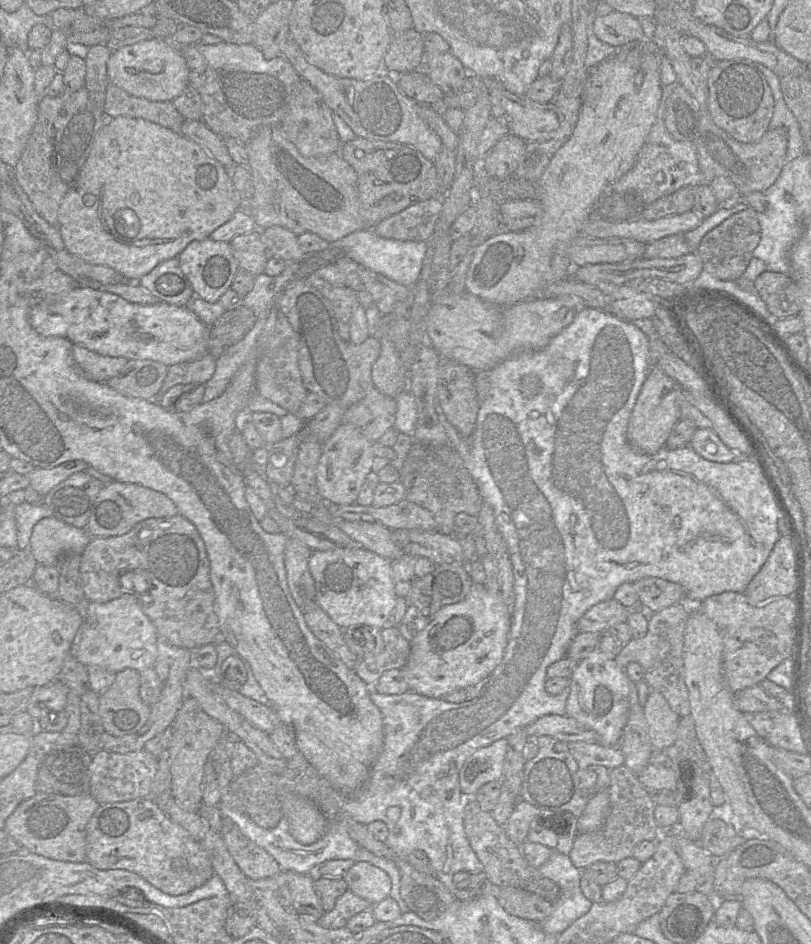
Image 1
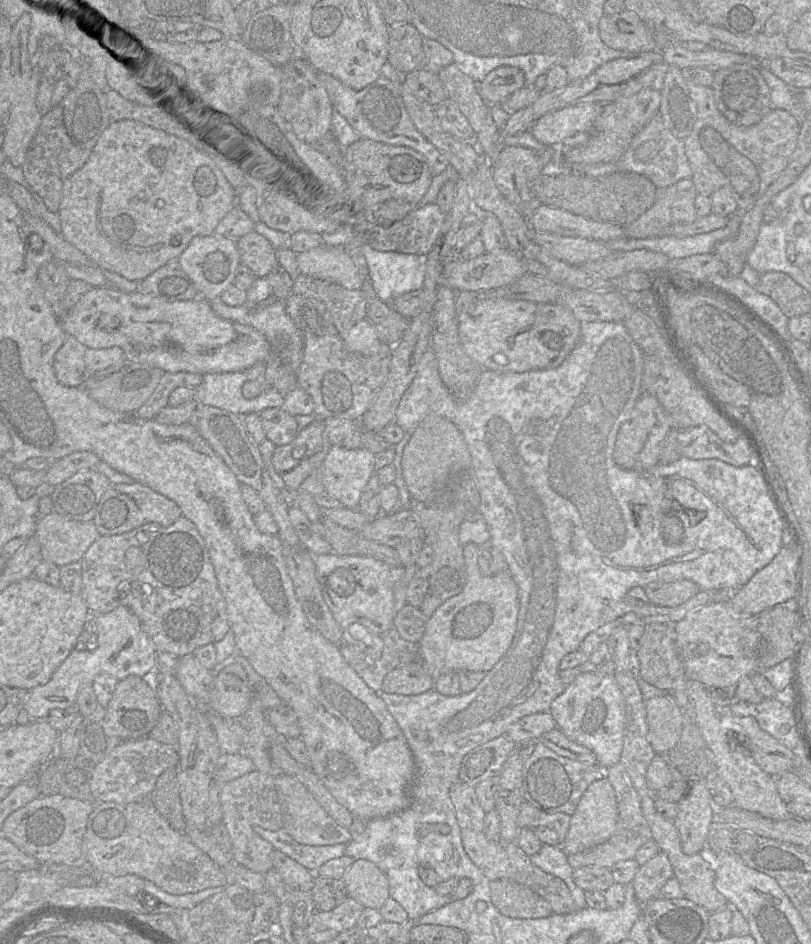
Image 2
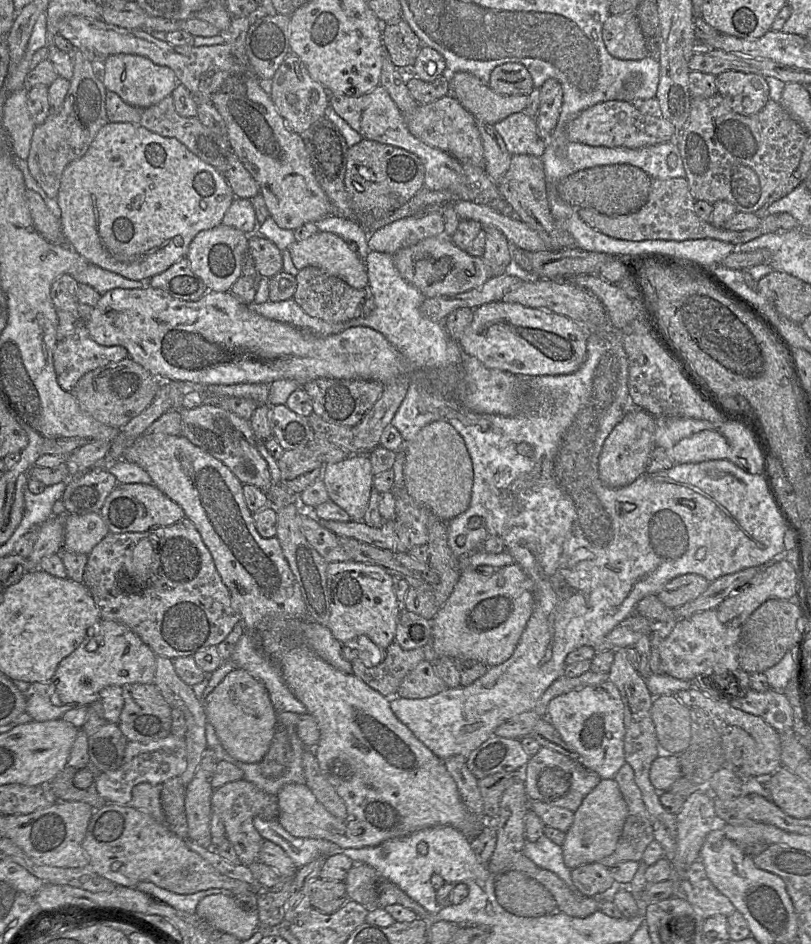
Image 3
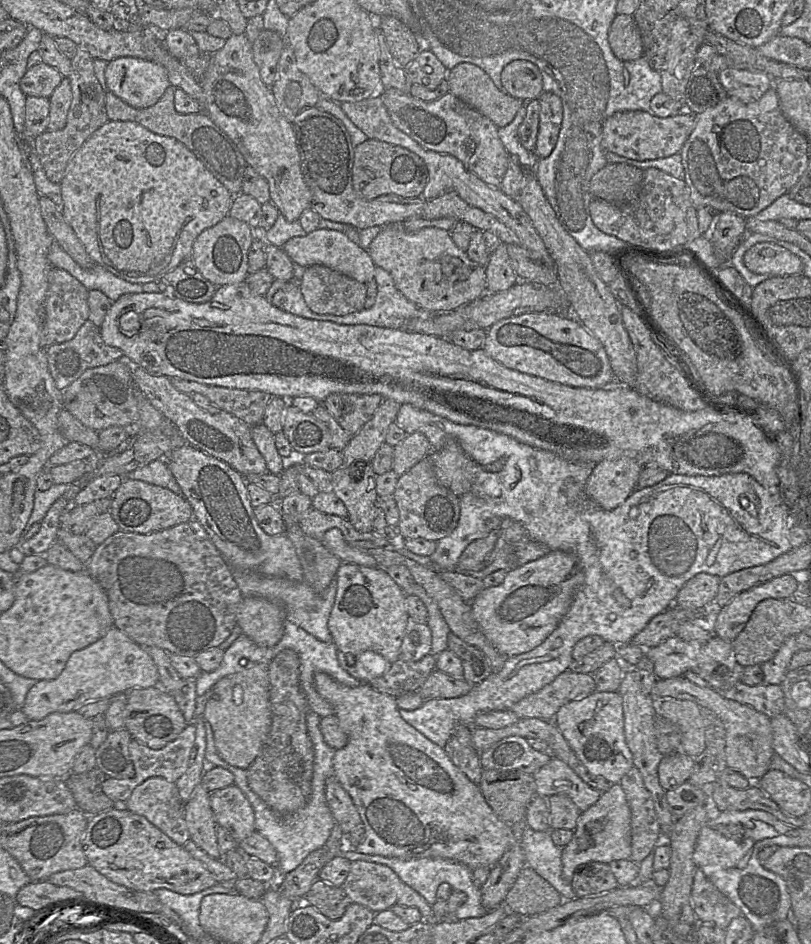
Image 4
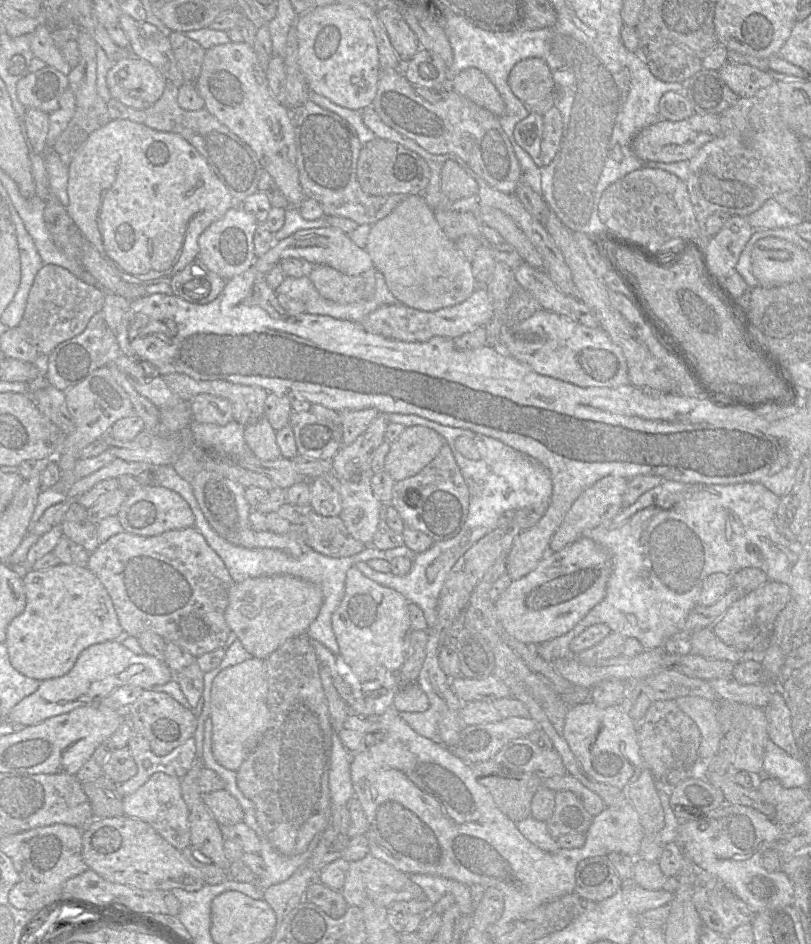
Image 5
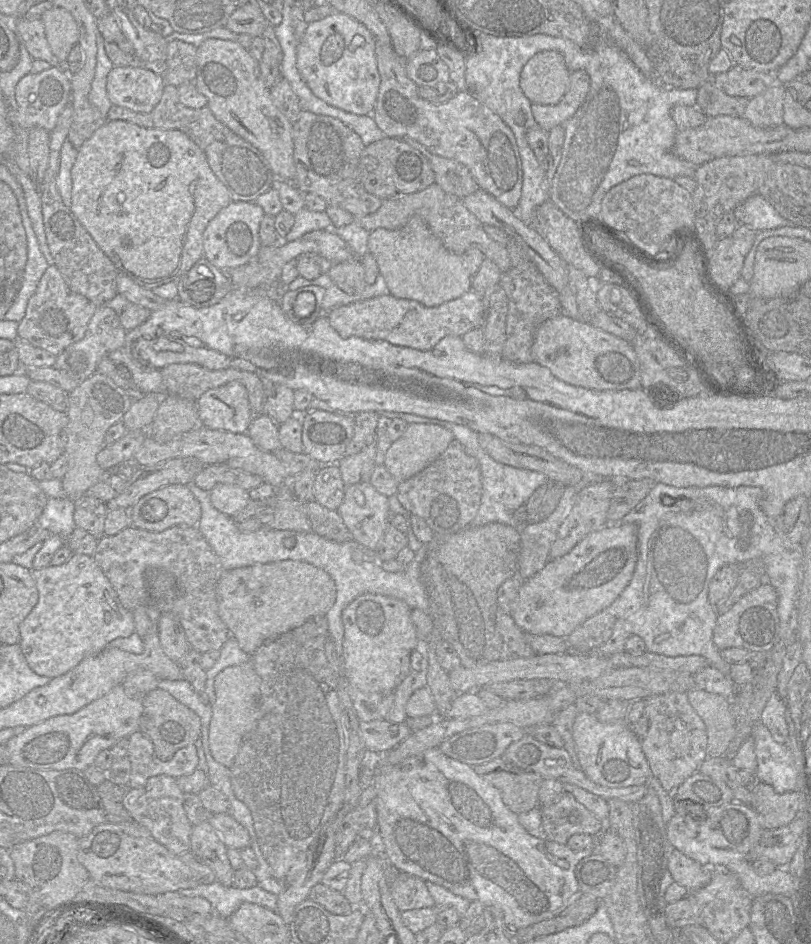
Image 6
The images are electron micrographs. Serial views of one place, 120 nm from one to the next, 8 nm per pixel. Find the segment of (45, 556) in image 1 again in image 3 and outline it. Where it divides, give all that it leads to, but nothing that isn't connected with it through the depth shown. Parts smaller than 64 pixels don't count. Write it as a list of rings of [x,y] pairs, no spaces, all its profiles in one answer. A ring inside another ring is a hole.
[[[100,513],[65,515],[62,550],[88,555],[109,533]]]

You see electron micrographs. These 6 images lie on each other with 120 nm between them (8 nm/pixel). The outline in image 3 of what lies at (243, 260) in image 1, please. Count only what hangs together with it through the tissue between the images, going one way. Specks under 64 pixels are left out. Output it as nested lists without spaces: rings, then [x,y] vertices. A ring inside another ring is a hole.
[[[258,233],[248,234],[248,253],[252,256],[257,275],[271,278],[283,270],[281,251]]]

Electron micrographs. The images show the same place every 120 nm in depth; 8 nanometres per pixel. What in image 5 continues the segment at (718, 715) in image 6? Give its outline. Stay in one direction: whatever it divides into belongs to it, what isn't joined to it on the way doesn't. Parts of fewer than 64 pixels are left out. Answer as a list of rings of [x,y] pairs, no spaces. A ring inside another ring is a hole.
[[[698,696],[677,698],[677,706],[697,725],[701,741],[698,760],[690,768],[690,777],[707,778],[708,763],[718,752],[721,726],[717,718],[718,704]]]

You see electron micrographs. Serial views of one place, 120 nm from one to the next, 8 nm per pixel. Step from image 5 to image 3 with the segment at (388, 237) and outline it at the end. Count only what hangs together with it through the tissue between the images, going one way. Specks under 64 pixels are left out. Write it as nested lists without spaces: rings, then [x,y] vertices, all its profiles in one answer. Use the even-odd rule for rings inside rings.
[[[434,236],[425,238],[415,245],[399,249],[392,254],[393,263],[401,277],[416,287],[425,298],[452,296],[478,288],[492,277],[491,268],[485,263],[483,257],[471,256],[467,251],[457,247],[449,237]]]

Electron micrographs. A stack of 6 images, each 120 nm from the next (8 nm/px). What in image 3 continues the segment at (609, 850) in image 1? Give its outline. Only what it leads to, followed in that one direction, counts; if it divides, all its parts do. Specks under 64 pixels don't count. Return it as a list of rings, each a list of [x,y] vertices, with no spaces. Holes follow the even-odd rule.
[[[626,762],[614,780],[618,783],[628,813],[615,851],[599,861],[608,868],[625,861],[640,863],[645,849],[654,840],[653,827],[631,765]]]

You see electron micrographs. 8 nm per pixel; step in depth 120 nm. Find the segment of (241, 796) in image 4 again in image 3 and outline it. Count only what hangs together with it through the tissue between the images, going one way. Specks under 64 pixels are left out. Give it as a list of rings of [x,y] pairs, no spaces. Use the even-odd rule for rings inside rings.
[[[245,779],[229,782],[215,789],[211,796],[212,812],[217,813],[223,821],[226,838],[233,845],[239,862],[246,866],[258,861],[258,854],[264,839],[254,828],[253,820],[259,817],[270,821],[278,819],[278,799],[259,789],[256,785]]]

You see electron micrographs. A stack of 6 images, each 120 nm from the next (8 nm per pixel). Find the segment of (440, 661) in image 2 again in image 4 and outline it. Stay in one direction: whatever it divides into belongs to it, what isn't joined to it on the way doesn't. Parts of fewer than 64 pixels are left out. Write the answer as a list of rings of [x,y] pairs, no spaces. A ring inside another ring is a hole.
[[[552,550],[508,571],[500,585],[484,588],[470,602],[472,615],[499,653],[513,657],[540,645],[556,629],[581,583],[576,558],[571,553]]]

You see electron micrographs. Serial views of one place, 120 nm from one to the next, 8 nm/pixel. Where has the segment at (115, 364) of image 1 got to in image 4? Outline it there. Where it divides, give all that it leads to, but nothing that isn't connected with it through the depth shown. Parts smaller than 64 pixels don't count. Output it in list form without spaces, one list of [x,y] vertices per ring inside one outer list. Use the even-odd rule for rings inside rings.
[[[87,320],[71,340],[49,346],[46,349],[46,357],[57,389],[64,392],[87,369],[123,360],[124,353],[117,347],[107,345],[101,337],[100,328]]]

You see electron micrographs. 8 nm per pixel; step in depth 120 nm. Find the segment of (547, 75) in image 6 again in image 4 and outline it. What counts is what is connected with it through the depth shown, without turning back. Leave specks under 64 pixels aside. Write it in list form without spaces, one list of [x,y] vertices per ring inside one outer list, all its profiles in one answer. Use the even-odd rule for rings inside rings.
[[[515,60],[507,64],[501,72],[501,82],[510,96],[522,101],[539,100],[544,92],[541,71],[526,60]]]

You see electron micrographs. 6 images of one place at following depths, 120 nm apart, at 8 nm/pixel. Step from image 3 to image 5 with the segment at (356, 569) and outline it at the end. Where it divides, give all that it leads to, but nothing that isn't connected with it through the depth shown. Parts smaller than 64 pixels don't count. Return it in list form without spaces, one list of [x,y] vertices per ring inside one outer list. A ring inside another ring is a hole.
[[[352,566],[346,574],[344,597],[332,615],[332,628],[343,660],[361,682],[377,679],[381,669],[397,674],[407,654],[412,631],[408,604],[399,592],[381,586]]]

